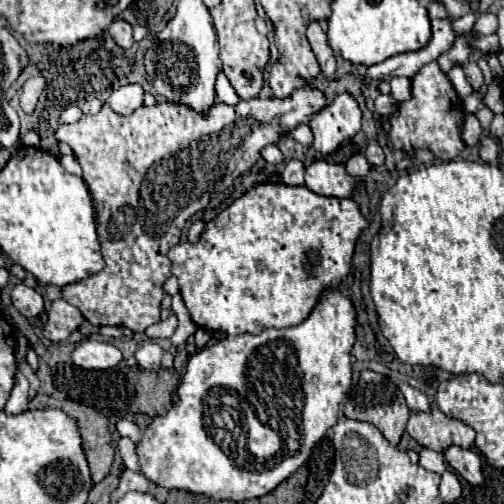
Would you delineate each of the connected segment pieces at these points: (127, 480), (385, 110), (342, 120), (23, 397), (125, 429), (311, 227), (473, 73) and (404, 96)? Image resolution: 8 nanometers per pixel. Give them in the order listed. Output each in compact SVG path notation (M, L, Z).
M125 470L119 478L117 490L111 494L111 498L123 498L127 492L147 492L149 490L149 480L141 474L135 474L131 470Z
M379 94L379 96L377 96L377 100L375 100L375 110L377 110L379 116L387 118L395 108L397 108L397 102L395 102L389 94Z
M339 94L333 104L311 114L309 128L315 136L313 148L327 156L361 130L361 110L353 96Z
M17 372L17 374L15 374L15 384L13 384L11 396L9 396L7 404L5 404L5 412L15 414L15 412L25 410L25 408L27 408L27 402L29 402L29 400L27 400L27 390L29 390L27 378L25 378L21 372Z
M125 418L117 422L117 432L119 432L121 436L131 438L135 444L139 444L139 442L141 442L141 438L143 438L143 432L137 428L137 424L135 424L135 422L131 422L131 420L125 420Z
M263 182L253 186L249 192L245 192L241 198L237 198L229 208L225 208L217 218L213 218L211 222L205 224L205 230L199 238L199 242L191 244L191 242L179 242L169 250L169 260L171 260L171 274L177 278L179 282L179 294L191 314L191 320L199 326L199 328L207 328L207 330L221 330L225 334L259 334L265 328L289 328L295 326L299 322L303 322L309 312L313 310L319 294L325 288L337 288L339 282L347 276L349 266L351 266L351 256L353 256L353 248L357 242L357 236L361 234L361 230L367 226L365 218L359 212L359 206L349 200L349 198L329 198L329 196L321 196L311 192L305 186L287 186L283 182Z
M465 62L465 64L463 64L463 70L465 70L465 74L467 74L469 84L471 84L475 90L479 90L479 88L483 86L483 72L481 72L481 68L479 68L475 62Z
M393 78L393 80L391 80L391 96L393 96L395 100L399 100L399 102L409 100L409 94L411 94L409 82L411 82L409 78Z

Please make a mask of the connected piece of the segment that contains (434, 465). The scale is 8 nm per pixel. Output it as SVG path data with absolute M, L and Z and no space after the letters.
M421 448L421 452L419 452L419 464L425 470L435 472L435 474L443 474L447 470L447 462L445 462L443 454L437 454L435 450L429 450L429 448Z

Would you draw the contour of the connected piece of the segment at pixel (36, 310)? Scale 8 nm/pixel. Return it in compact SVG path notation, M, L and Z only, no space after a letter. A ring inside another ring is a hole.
M23 282L13 288L11 302L13 302L13 308L19 314L23 314L27 320L37 318L39 314L43 314L43 296L37 290L25 286Z

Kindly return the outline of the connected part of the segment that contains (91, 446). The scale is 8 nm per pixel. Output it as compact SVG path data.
M47 394L35 396L29 402L29 408L61 408L81 426L81 436L85 442L85 454L89 458L93 482L101 482L113 466L115 450L111 446L111 422L107 416L97 412L91 406L73 402L73 400L55 400Z

